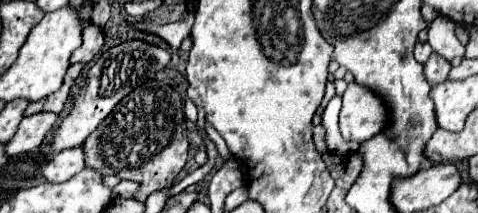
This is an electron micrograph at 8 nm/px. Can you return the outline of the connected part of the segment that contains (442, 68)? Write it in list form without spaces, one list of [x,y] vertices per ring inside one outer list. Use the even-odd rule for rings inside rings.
[[[432,53],[430,59],[428,59],[428,63],[424,65],[424,75],[426,75],[426,79],[428,79],[430,85],[438,85],[438,83],[446,81],[446,77],[450,73],[450,67],[452,65],[444,57]]]

